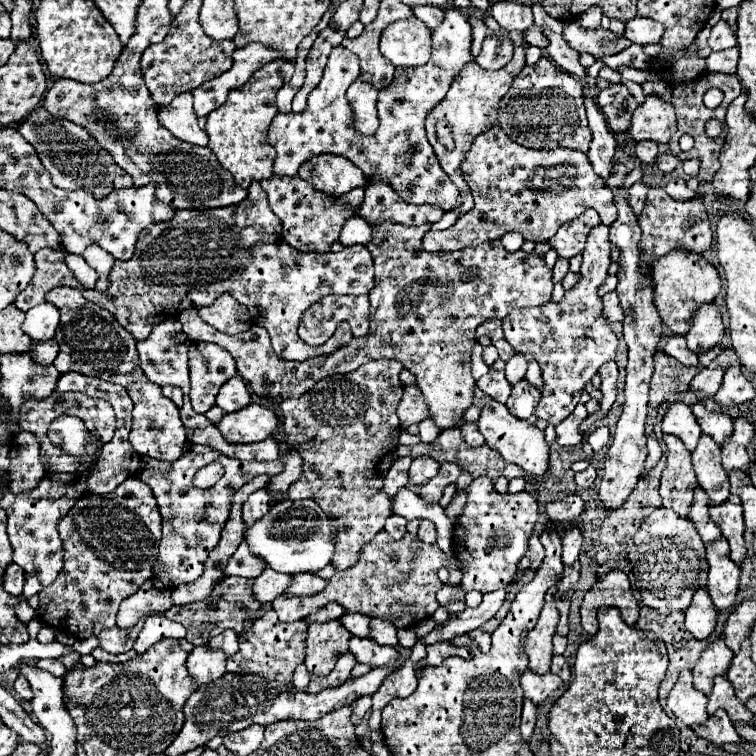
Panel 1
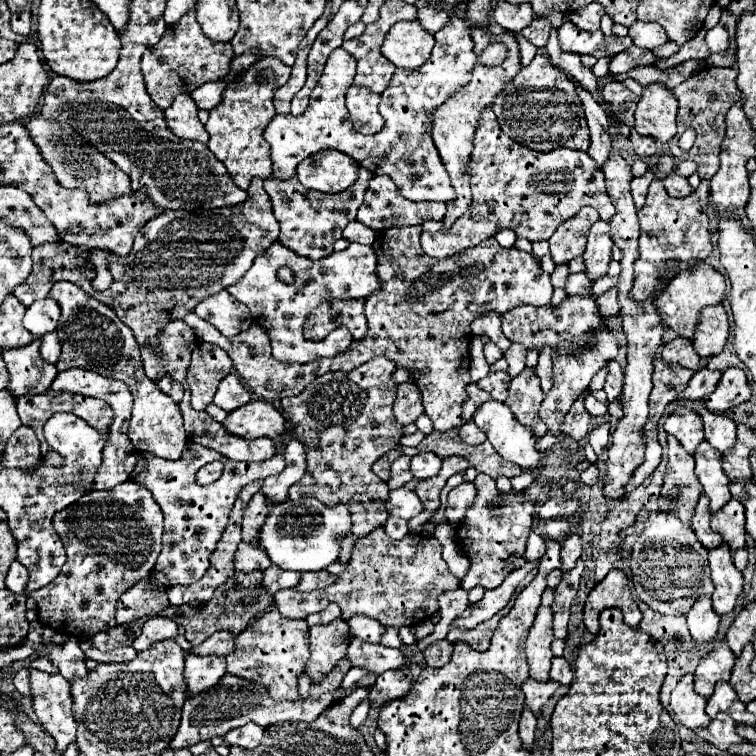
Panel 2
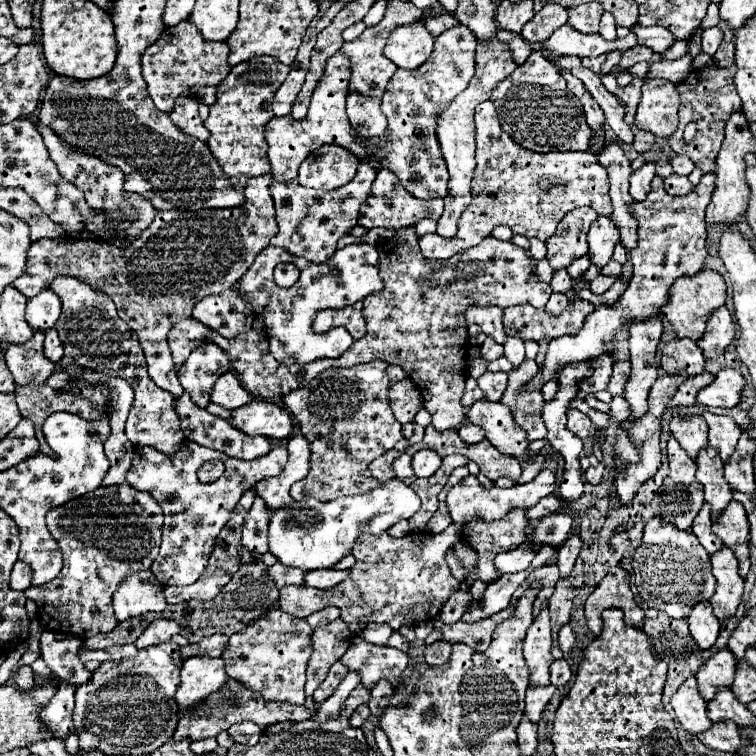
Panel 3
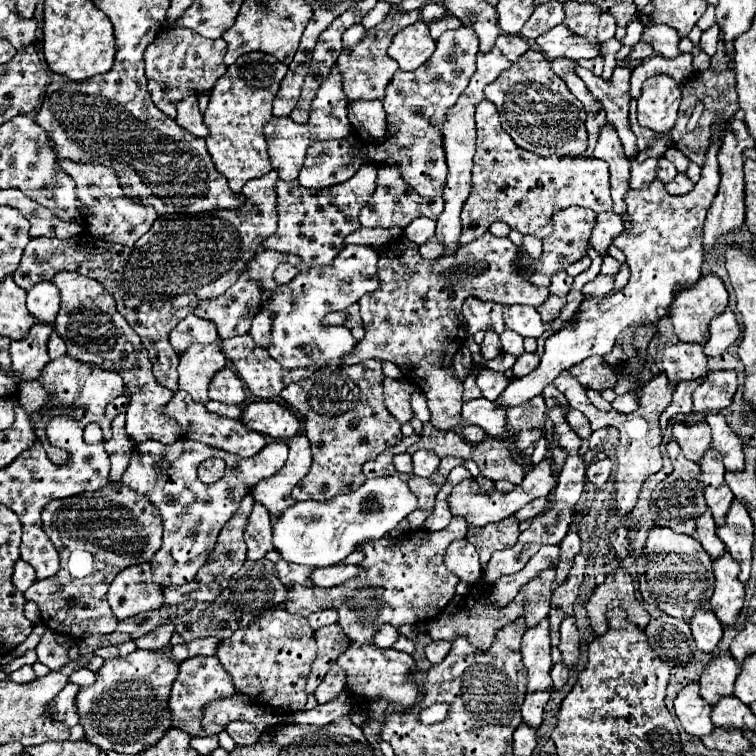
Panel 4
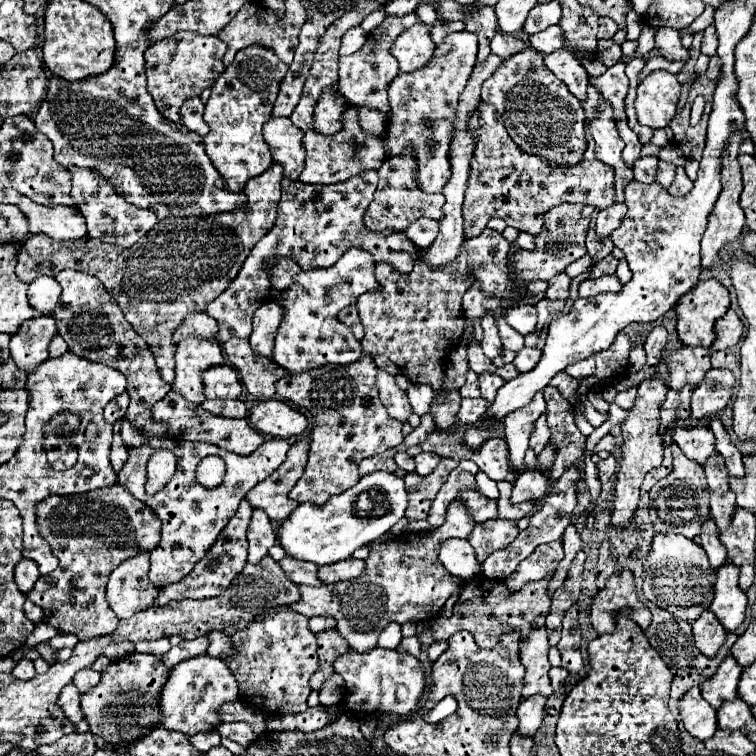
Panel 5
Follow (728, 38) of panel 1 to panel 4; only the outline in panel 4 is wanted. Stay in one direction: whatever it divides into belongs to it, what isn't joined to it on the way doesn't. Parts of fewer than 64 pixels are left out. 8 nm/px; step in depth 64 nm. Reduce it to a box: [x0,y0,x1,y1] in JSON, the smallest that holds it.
[700,26,720,56]

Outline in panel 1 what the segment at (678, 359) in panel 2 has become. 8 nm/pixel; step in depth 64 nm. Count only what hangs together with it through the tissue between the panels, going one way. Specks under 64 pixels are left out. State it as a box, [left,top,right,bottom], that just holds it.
[664,336,698,368]

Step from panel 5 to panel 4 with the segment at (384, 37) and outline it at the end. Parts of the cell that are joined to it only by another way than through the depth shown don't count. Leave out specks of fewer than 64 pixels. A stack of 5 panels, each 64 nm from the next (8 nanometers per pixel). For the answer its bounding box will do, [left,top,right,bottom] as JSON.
[338,6,420,102]

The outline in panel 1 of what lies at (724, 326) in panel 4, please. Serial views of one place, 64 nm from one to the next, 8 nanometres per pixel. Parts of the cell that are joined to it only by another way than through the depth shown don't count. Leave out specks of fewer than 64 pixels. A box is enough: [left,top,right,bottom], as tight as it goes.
[684,304,726,354]

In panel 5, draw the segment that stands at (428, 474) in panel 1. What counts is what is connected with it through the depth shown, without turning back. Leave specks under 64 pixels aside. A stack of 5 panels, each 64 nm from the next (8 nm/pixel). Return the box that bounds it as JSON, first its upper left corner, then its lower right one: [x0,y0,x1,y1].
[414,452,442,476]

